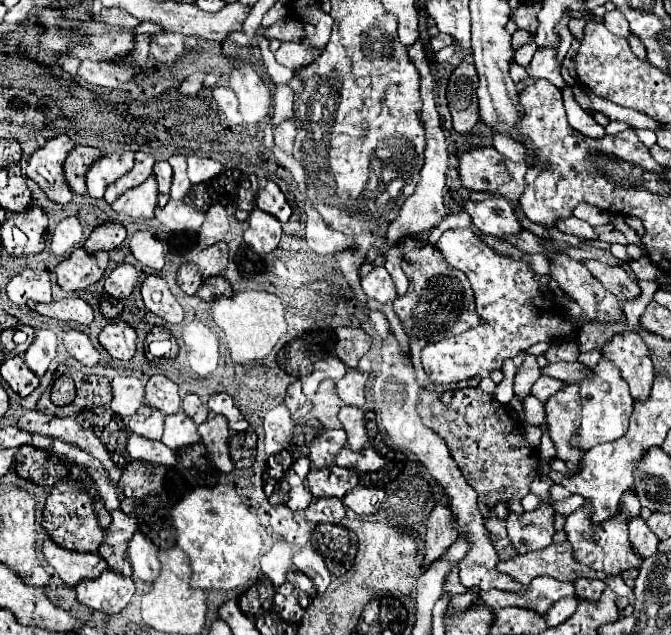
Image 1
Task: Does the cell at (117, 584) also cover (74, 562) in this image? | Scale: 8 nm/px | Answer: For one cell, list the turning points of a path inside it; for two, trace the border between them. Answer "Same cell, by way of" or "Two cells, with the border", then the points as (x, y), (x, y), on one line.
Two cells, with the border (75, 587), (78, 583), (80, 583), (80, 581), (85, 581), (86, 579), (96, 579), (96, 577), (100, 576), (100, 573), (103, 573), (107, 568)

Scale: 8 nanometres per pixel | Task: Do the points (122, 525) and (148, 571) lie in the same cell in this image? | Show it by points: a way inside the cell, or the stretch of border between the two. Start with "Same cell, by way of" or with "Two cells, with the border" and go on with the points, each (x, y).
Two cells, with the border (132, 576), (132, 564), (130, 563), (127, 554), (130, 541), (132, 540), (134, 533), (136, 533), (136, 531), (138, 530)

